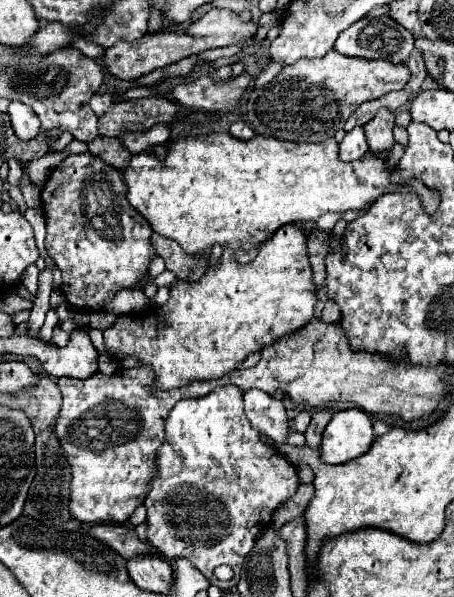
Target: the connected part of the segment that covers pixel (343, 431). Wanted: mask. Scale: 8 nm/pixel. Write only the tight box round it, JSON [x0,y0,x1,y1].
[319,409,373,463]

